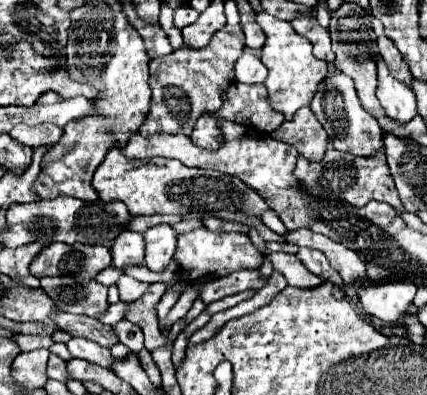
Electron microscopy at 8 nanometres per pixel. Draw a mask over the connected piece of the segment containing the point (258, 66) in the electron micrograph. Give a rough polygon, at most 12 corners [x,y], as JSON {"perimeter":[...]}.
{"perimeter":[[253,51],[235,63],[235,79],[263,83],[267,67]]}

